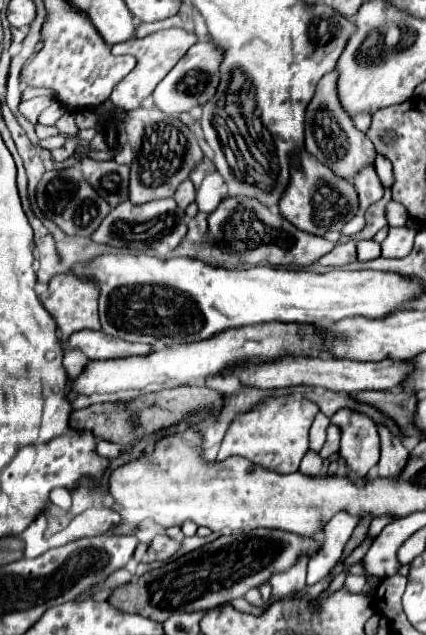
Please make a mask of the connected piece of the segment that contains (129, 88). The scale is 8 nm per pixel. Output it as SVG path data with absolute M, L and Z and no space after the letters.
M170 28L170 30L162 30L162 32L154 32L146 38L132 38L126 40L122 44L112 46L112 54L120 56L120 54L130 54L138 60L138 64L134 66L134 70L122 80L118 82L118 86L112 90L110 100L114 106L120 106L124 110L134 110L140 106L140 102L144 98L148 98L156 84L174 68L174 64L190 50L190 46L194 46L198 42L198 36L194 32L186 32L182 28Z

